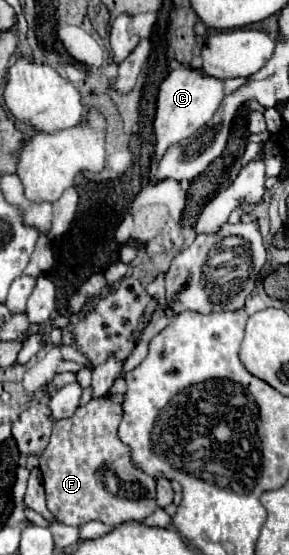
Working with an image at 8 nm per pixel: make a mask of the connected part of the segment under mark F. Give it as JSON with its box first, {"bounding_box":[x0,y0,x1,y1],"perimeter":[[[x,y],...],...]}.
{"bounding_box":[39,396,155,526],"perimeter":[[[105,396],[93,398],[89,404],[77,408],[71,418],[55,422],[49,446],[39,456],[39,470],[43,474],[47,508],[59,522],[69,526],[81,526],[91,520],[99,520],[107,526],[117,526],[129,520],[145,520],[151,512],[155,512],[155,478],[147,476],[139,466],[133,464],[131,450],[119,440],[117,428],[121,418],[123,406],[115,404],[111,396]]]}

